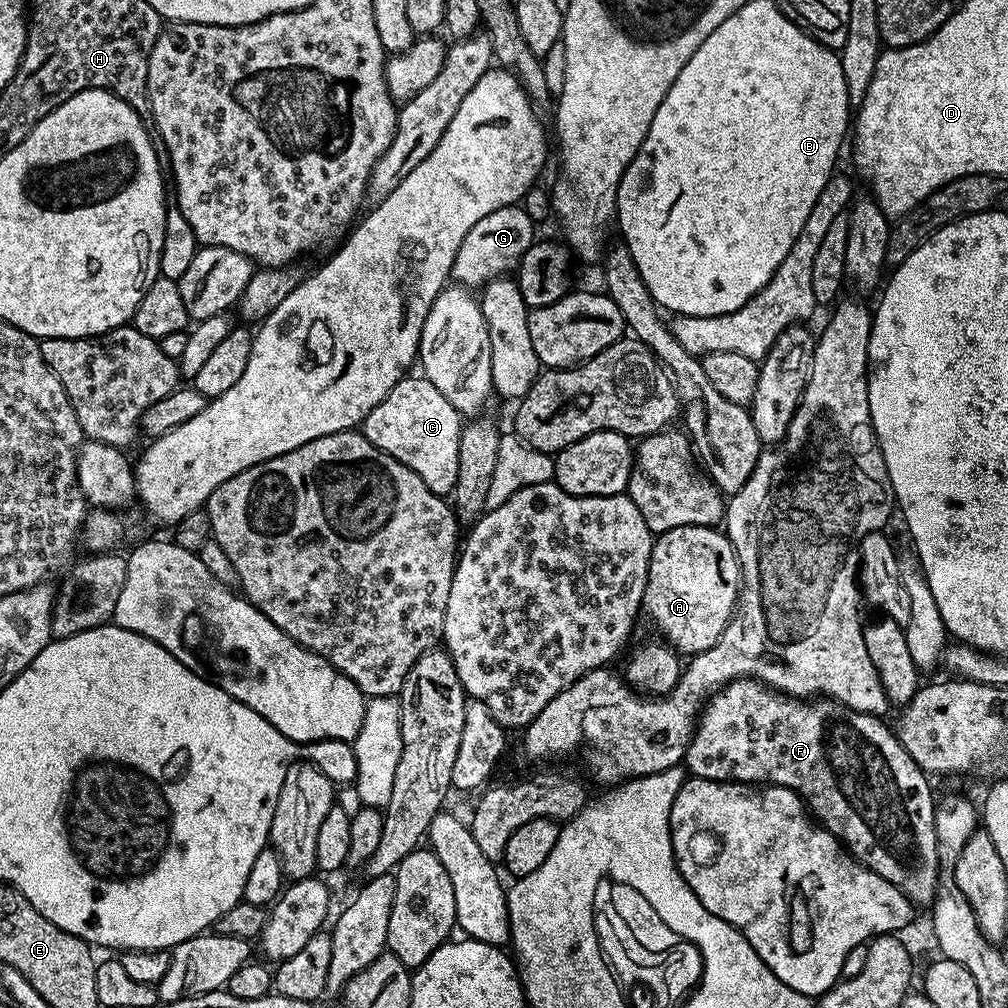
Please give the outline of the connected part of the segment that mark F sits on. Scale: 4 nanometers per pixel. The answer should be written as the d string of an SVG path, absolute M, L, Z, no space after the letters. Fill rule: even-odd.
M751 678L732 680L725 684L720 691L708 697L702 711L696 721L696 730L692 733L692 741L682 761L683 767L692 776L703 780L726 780L733 784L777 784L783 788L794 790L810 809L811 815L823 827L827 828L860 863L864 864L874 874L886 878L899 892L911 900L913 905L931 905L936 898L936 887L940 881L940 863L938 862L938 842L936 841L936 806L937 797L932 797L932 788L928 785L929 777L916 765L914 758L906 754L901 746L899 738L891 727L884 725L885 721L878 716L871 716L865 712L856 712L852 708L845 708L843 704L837 704L835 700L816 698L809 702L804 698L786 696Z

